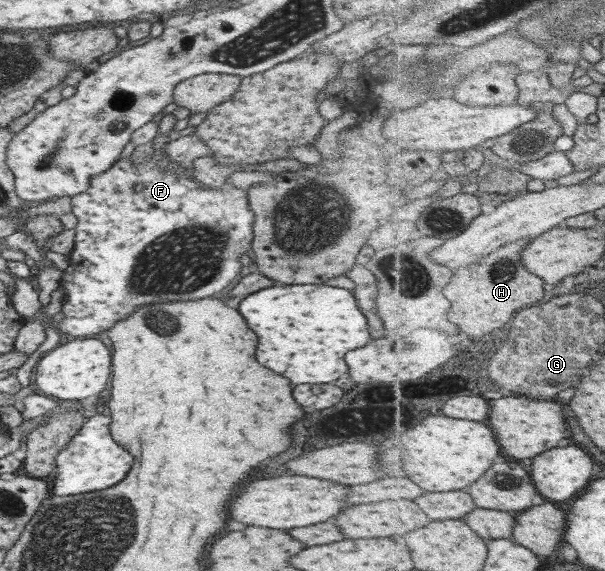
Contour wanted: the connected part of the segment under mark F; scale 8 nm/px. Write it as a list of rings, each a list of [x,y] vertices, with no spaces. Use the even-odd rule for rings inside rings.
[[[131,157],[119,159],[115,161],[105,172],[91,177],[89,186],[79,194],[71,197],[72,214],[76,218],[74,226],[73,248],[68,256],[69,265],[62,271],[60,282],[56,288],[62,294],[61,320],[54,324],[55,330],[59,334],[69,334],[74,338],[90,337],[92,334],[99,334],[108,328],[111,328],[116,322],[127,318],[127,314],[131,314],[138,306],[142,304],[151,304],[152,302],[177,302],[178,300],[199,300],[199,298],[207,298],[213,296],[215,292],[223,290],[231,280],[235,280],[235,276],[241,270],[239,257],[243,254],[251,253],[252,242],[252,211],[248,209],[248,200],[246,192],[237,189],[229,183],[224,183],[219,189],[207,189],[193,179],[183,177],[181,172],[173,170],[171,166],[159,166],[159,162],[147,159],[142,163],[138,163],[137,167],[131,165]]]

